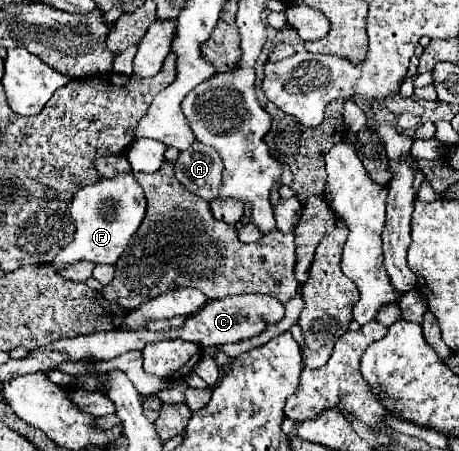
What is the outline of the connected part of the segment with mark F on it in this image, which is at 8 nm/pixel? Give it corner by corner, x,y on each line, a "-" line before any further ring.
117,173
113,179
97,179
87,187
81,187
73,193
71,199
71,217
75,221
75,239
69,243
55,259
53,265
71,265
79,259
87,259
93,263
117,263
127,243
139,229
145,217
145,195
141,185
135,181
133,173

